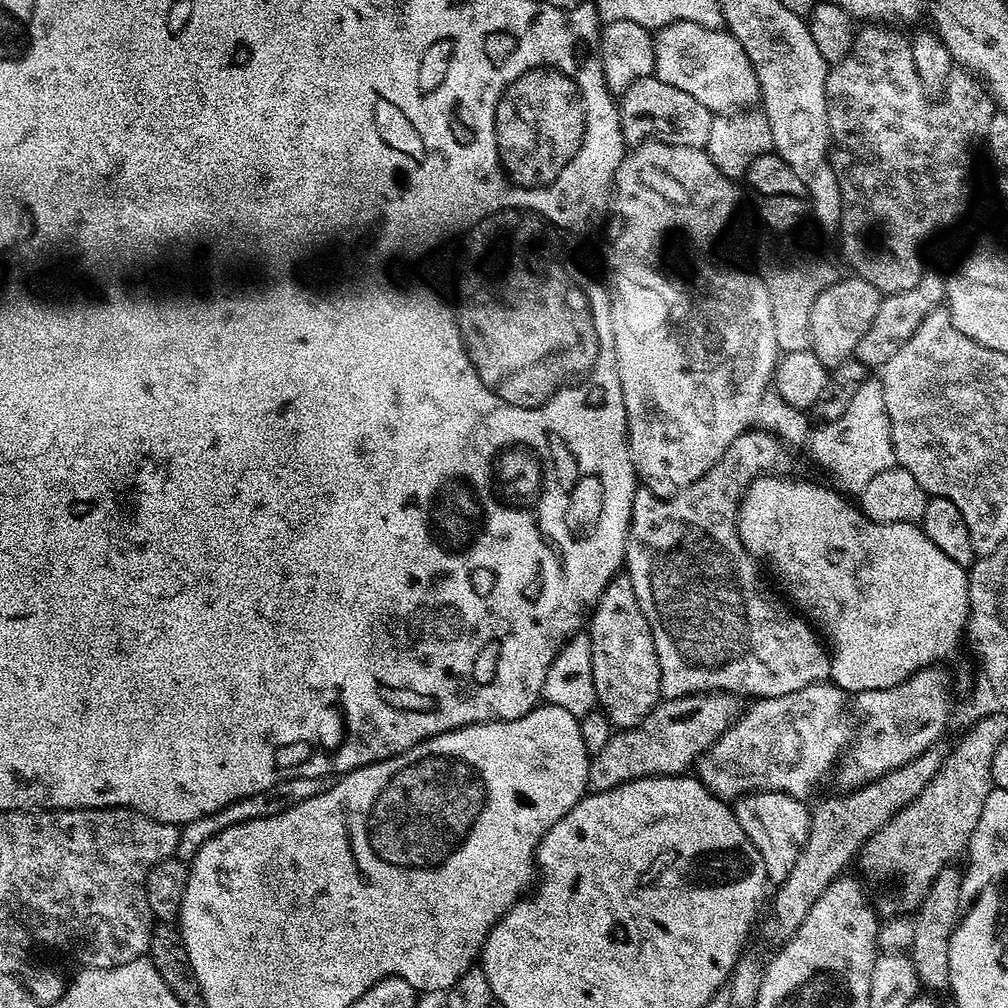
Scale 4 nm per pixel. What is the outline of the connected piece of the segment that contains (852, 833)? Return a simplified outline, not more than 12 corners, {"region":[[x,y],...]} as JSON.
{"region":[[936,750],[811,809],[764,936],[785,944],[864,843],[926,787]]}

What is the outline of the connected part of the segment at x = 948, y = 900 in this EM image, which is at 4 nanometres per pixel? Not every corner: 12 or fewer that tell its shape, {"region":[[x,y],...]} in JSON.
{"region":[[943,868],[914,913],[921,985],[948,988],[964,873]]}

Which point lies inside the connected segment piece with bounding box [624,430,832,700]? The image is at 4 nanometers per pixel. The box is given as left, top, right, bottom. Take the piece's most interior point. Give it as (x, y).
(716, 628)

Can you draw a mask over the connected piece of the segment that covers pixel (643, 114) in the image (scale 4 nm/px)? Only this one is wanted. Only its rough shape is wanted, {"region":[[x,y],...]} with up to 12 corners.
{"region":[[654,74],[618,107],[665,144],[704,148],[714,113]]}

